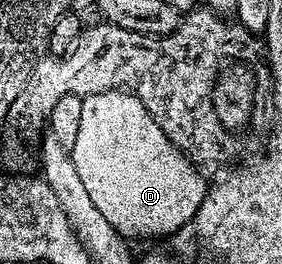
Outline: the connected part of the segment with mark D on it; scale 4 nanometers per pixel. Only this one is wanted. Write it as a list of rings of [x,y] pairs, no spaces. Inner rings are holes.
[[[110,90],[100,94],[89,94],[83,98],[81,104],[81,129],[77,132],[77,140],[70,147],[70,152],[73,164],[76,165],[77,173],[81,176],[81,181],[85,184],[90,199],[96,204],[98,211],[128,240],[134,240],[134,238],[159,238],[162,234],[178,235],[185,224],[193,221],[195,213],[201,208],[209,189],[209,182],[206,182],[199,175],[200,167],[192,162],[182,150],[179,150],[178,147],[171,143],[169,136],[160,128],[157,120],[153,118],[139,97],[136,94],[128,94],[125,90]]]

